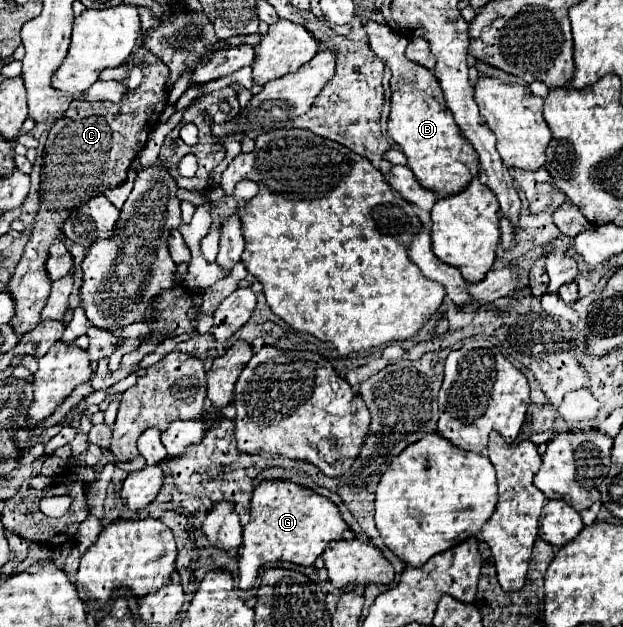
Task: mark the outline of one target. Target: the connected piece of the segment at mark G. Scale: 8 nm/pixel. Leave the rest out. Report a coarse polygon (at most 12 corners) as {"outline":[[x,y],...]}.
{"outline":[[262,480],[238,588],[278,560],[312,566],[348,524],[326,496]]}

